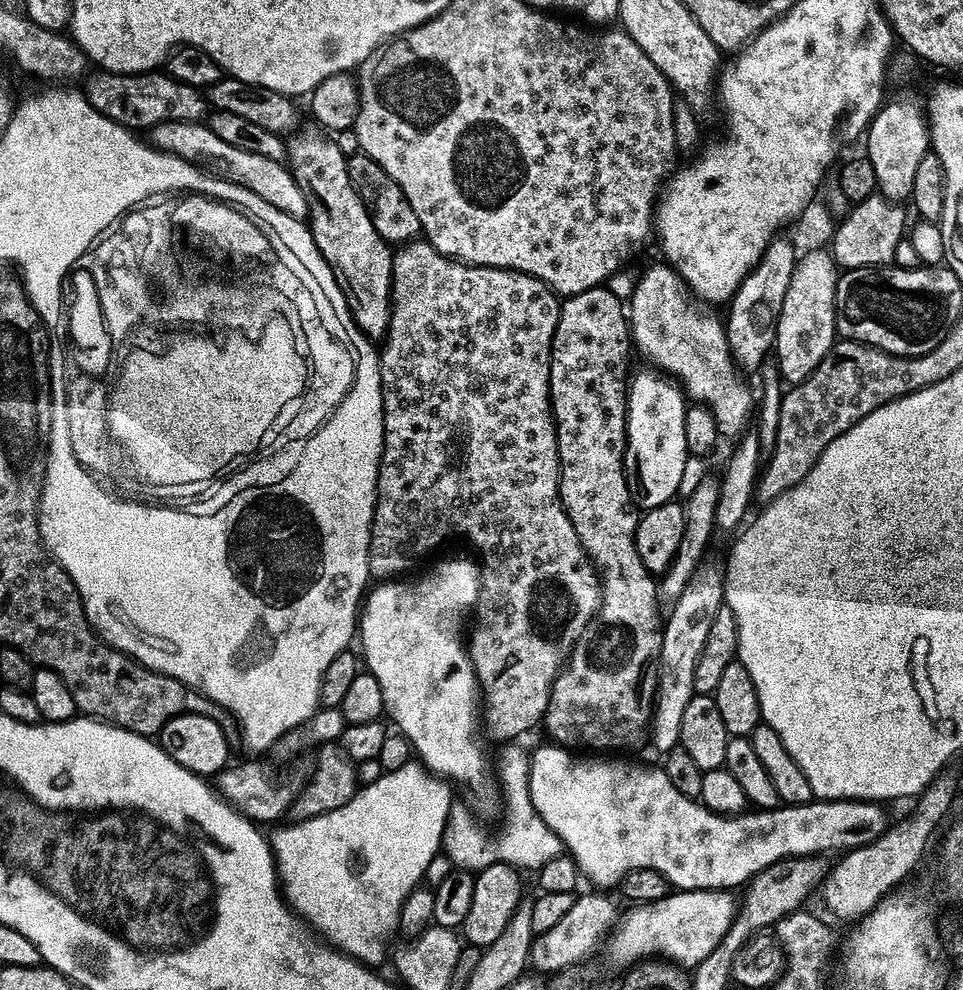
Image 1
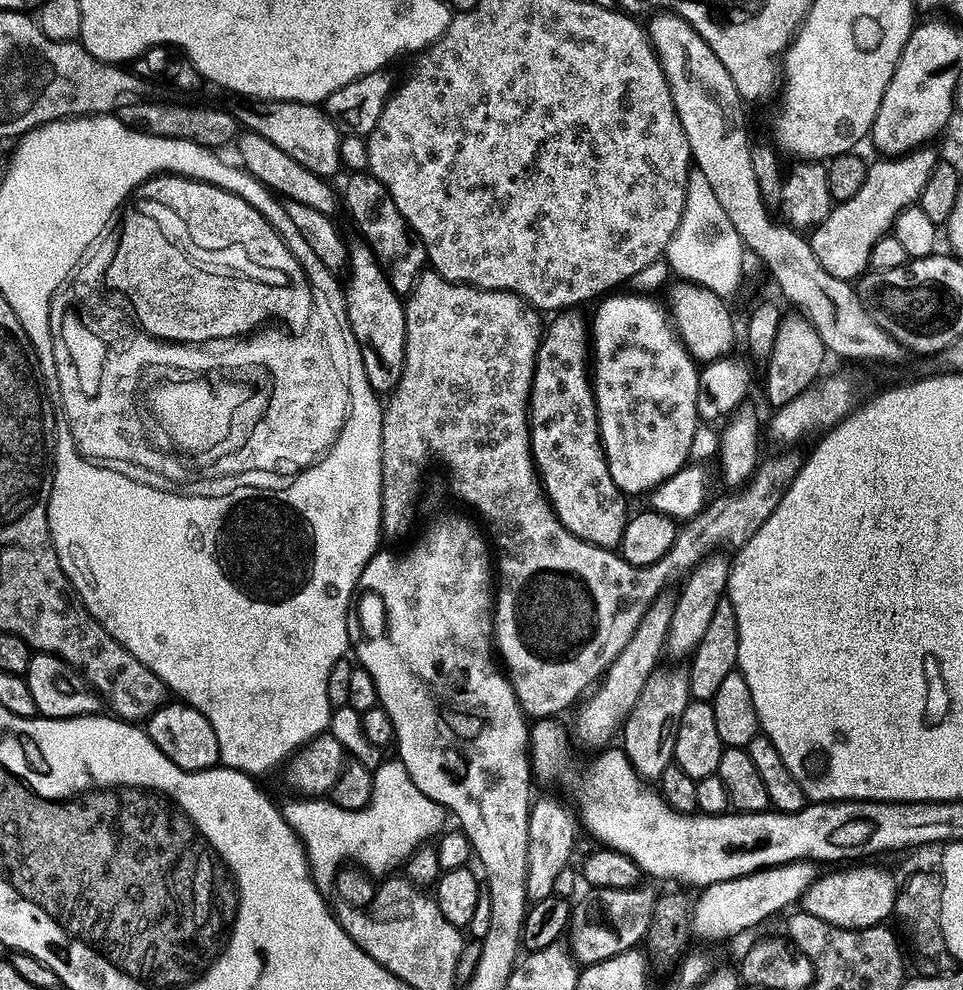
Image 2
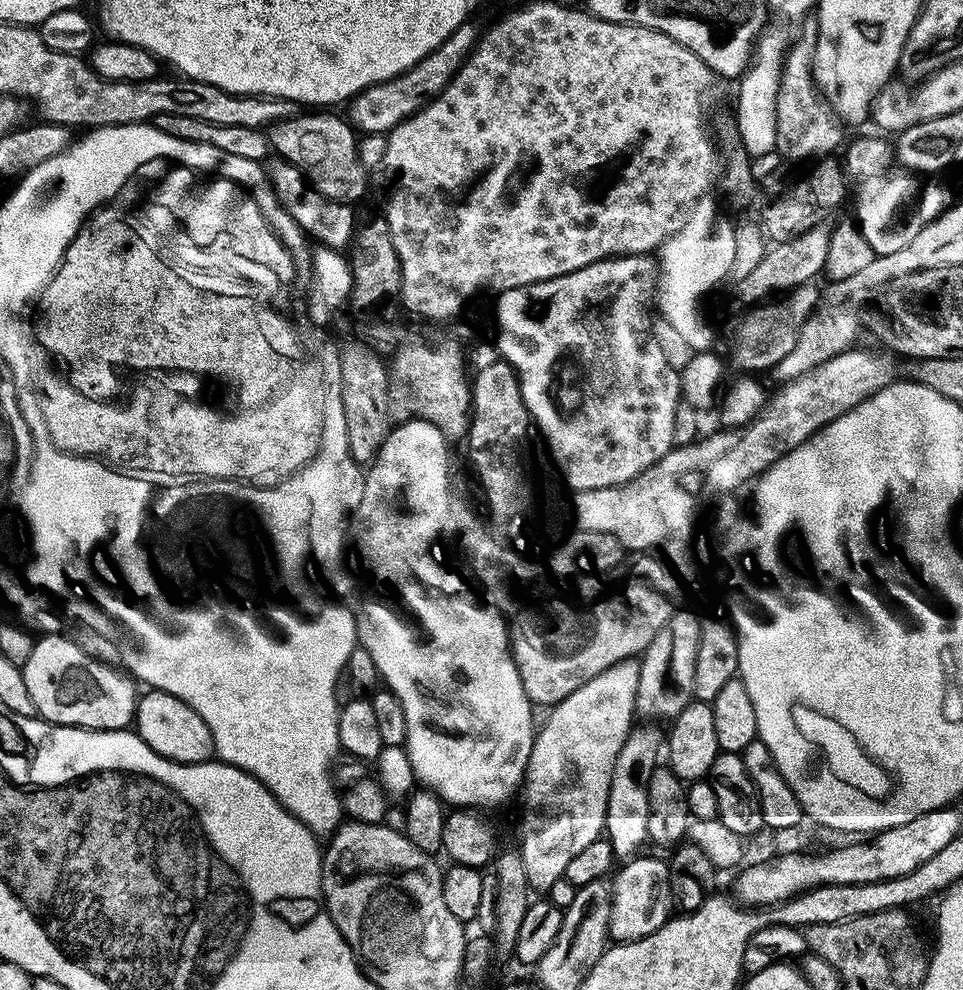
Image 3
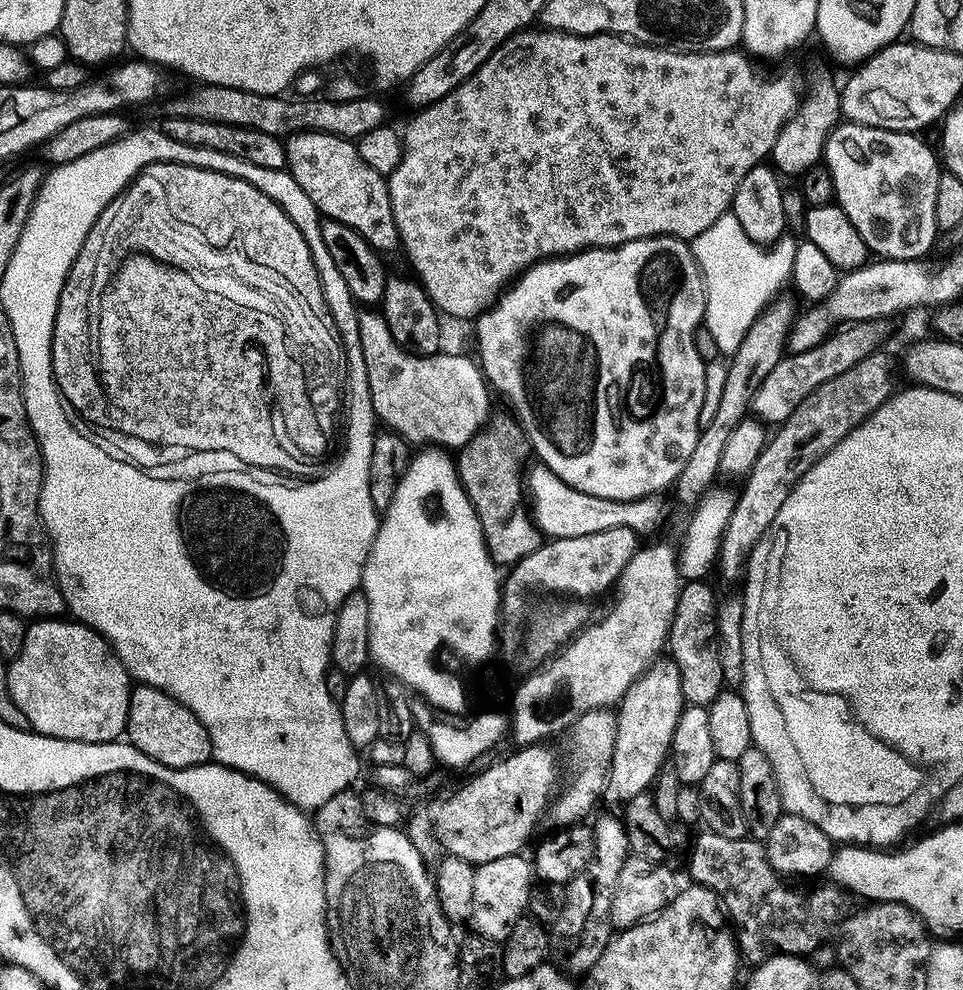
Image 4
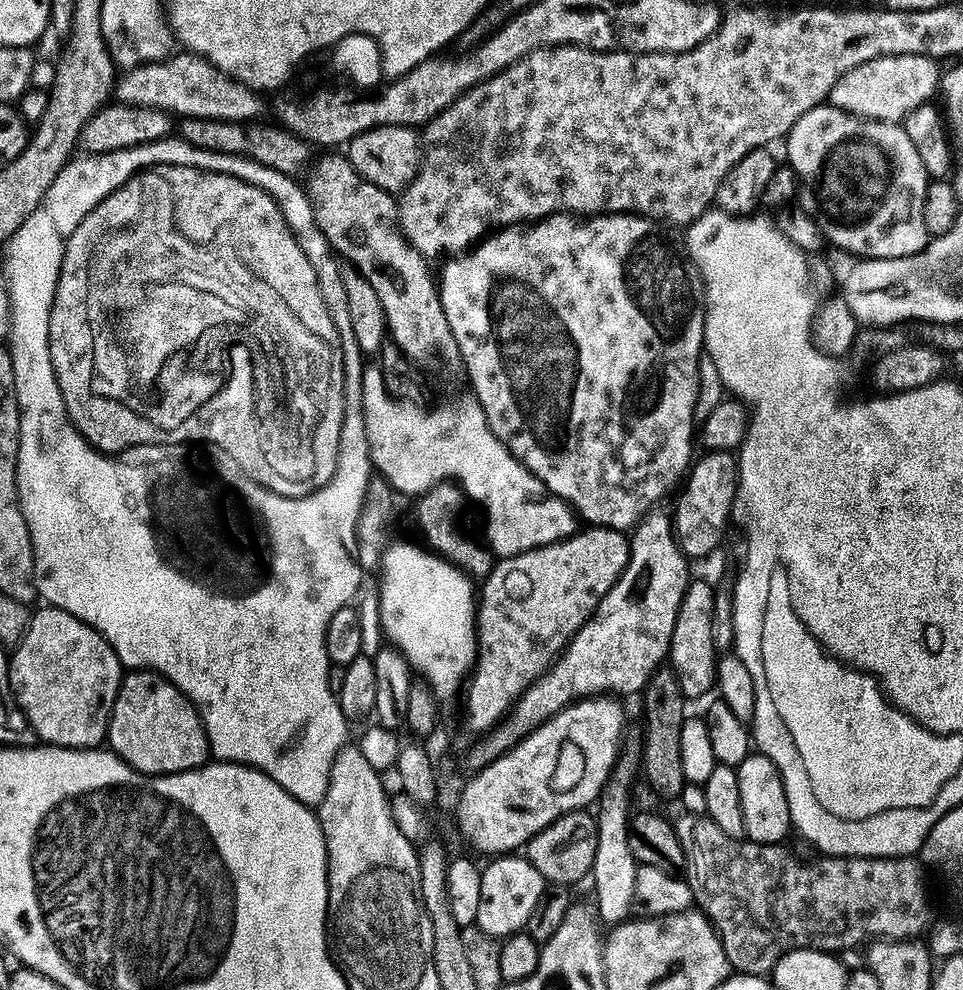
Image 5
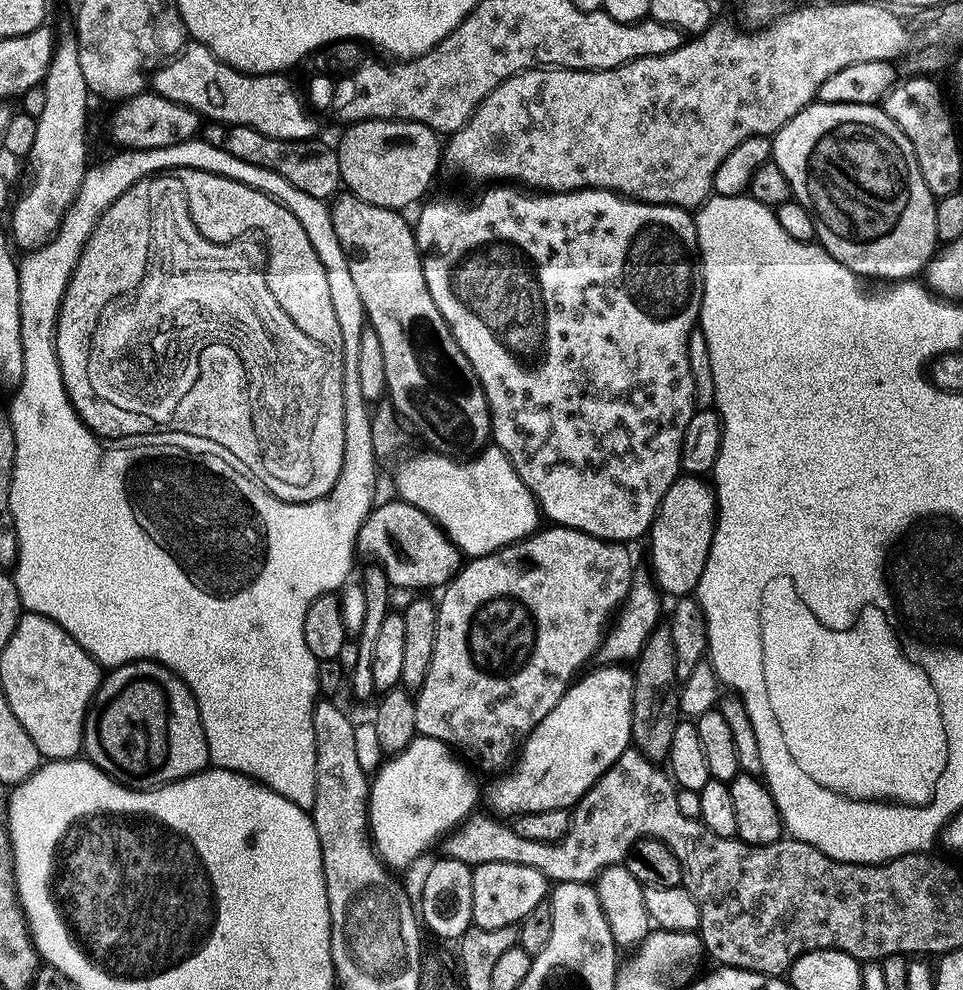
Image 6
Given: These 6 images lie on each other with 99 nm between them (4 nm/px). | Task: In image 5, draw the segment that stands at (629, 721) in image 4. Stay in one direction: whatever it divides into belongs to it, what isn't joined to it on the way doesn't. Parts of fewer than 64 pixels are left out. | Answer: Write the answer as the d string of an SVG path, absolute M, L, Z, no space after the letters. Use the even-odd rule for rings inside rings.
M639 739L631 740L627 741L627 751L617 760L616 771L612 773L611 783L605 788L603 796L598 801L598 809L600 808L600 832L598 831L596 841L598 854L592 867L590 880L591 883L596 883L595 909L598 911L599 919L605 925L608 923L608 926L625 923L633 915L636 908L638 865L628 841L630 813L633 809L631 810L632 800L628 797L627 784L634 783L636 774L638 778L638 773L641 771L642 756L640 751L642 744ZM628 748L632 752L628 752Z

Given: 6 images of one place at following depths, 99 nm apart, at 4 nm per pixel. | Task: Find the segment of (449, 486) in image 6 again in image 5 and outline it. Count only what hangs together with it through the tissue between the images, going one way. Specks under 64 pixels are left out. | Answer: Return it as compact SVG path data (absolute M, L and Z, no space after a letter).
M365 367L360 412L366 422L373 467L399 493L419 498L440 484L457 482L473 503L485 506L489 547L502 560L576 535L580 525L575 509L553 495L497 438L477 400L462 398L428 410L412 400L392 400L387 382L383 367Z

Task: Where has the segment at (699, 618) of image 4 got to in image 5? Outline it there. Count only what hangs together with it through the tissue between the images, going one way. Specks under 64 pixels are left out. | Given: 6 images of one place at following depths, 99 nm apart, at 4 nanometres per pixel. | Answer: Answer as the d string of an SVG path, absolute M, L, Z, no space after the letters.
M692 580L678 609L670 653L670 668L675 673L681 694L688 702L700 700L717 687L718 655L713 641L713 619L717 589L704 581Z

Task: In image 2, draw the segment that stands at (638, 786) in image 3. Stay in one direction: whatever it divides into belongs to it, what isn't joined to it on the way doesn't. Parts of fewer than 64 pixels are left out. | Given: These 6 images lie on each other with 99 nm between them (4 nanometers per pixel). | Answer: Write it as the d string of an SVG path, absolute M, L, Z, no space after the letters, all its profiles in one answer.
M664 668L655 672L622 728L623 751L641 779L658 782L675 761L678 730L692 703L690 680L691 675L685 669Z

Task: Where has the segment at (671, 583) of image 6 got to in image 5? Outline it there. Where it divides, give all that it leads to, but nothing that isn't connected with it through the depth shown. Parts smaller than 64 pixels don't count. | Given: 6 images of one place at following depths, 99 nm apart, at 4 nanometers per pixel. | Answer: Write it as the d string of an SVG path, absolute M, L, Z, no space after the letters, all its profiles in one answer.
M708 452L693 463L686 478L688 484L674 514L675 531L680 548L689 561L702 561L721 547L728 523L732 520L732 507L738 504L738 460L730 452Z

